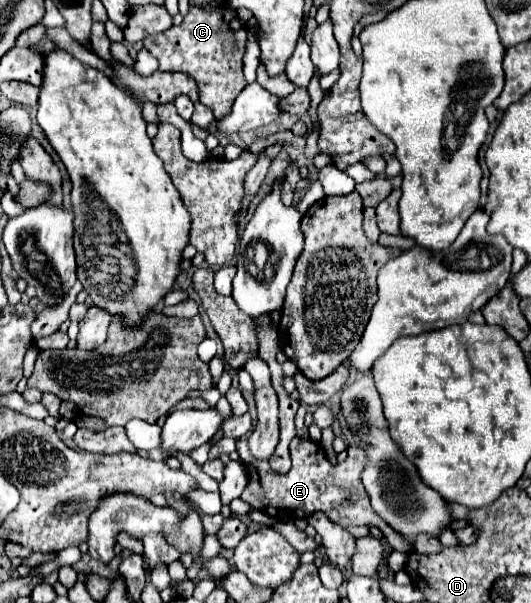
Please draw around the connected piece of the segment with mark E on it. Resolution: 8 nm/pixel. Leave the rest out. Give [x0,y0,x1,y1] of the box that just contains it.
[236,437,408,553]

